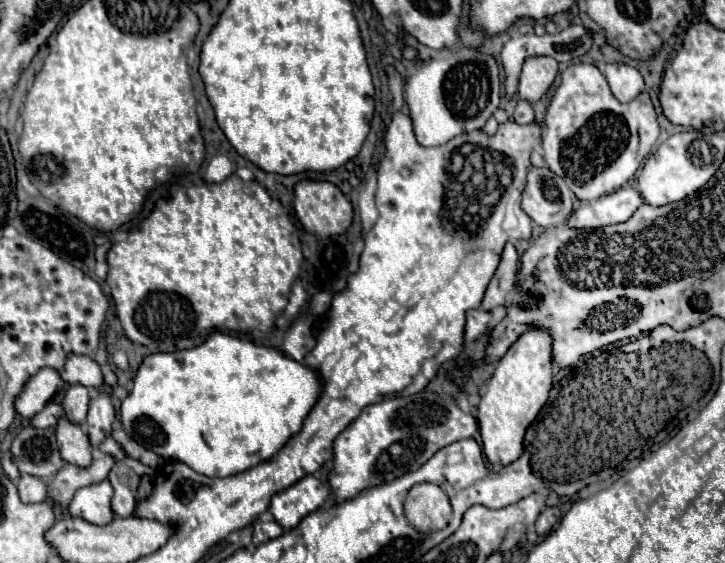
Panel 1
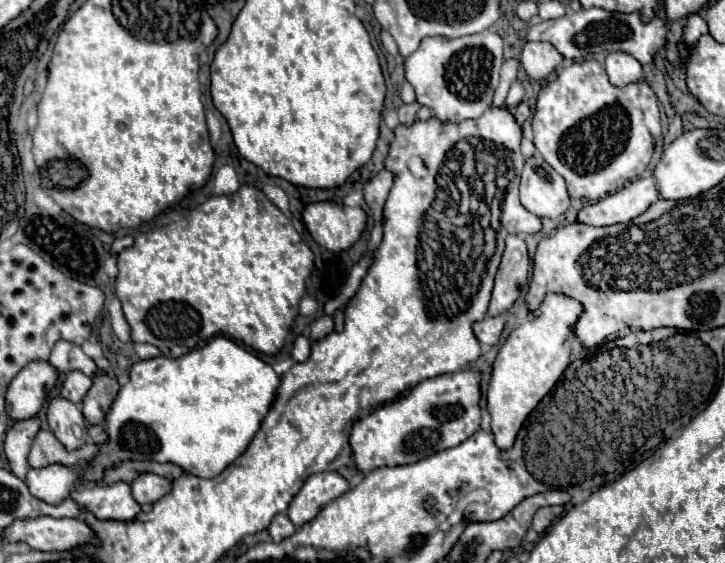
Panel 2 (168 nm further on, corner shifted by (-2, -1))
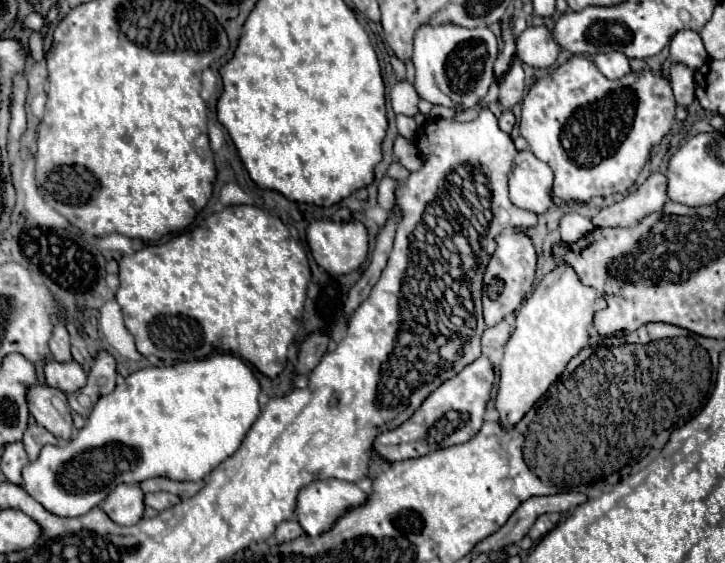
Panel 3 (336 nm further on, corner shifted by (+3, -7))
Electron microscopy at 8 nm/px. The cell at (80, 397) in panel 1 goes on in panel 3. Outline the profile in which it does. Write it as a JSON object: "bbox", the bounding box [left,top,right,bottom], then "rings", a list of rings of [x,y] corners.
{"bbox":[44,361,86,395],"rings":[[[46,361],[44,365],[44,375],[46,375],[46,383],[50,387],[56,387],[60,391],[64,391],[66,395],[70,391],[78,391],[78,387],[82,387],[82,383],[86,383],[86,371],[82,369],[82,365],[78,361]]]}

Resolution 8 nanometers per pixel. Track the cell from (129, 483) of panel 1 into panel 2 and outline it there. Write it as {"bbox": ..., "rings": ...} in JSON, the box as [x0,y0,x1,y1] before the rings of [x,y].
{"bbox":[131,473,171,505],"rings":[[[139,473],[139,477],[131,483],[133,499],[139,505],[155,503],[159,497],[169,493],[169,489],[171,489],[171,481],[155,475],[155,473]]]}

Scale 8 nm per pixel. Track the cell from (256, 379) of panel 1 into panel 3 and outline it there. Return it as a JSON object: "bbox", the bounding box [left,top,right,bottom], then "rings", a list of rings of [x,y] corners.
{"bbox":[22,353,260,517],"rings":[[[216,353],[200,361],[172,367],[138,369],[128,375],[122,385],[116,385],[112,393],[98,399],[84,427],[78,429],[70,441],[42,447],[38,459],[22,469],[22,487],[52,515],[78,517],[102,505],[120,483],[136,485],[152,477],[200,481],[240,447],[260,413],[258,393],[260,385],[250,367],[230,353]]]}

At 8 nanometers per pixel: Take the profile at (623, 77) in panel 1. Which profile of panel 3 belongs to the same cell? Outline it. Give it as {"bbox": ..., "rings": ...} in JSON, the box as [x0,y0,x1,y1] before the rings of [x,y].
{"bbox":[592,51,630,79],"rings":[[[610,51],[610,53],[596,53],[592,57],[594,65],[598,67],[598,71],[608,77],[608,79],[620,79],[622,75],[626,75],[630,71],[630,63],[628,57],[622,55],[620,51]]]}

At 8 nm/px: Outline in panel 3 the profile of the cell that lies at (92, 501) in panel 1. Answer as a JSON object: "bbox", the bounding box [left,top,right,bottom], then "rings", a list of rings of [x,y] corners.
{"bbox":[100,485,144,525],"rings":[[[118,485],[100,505],[118,525],[134,525],[144,515],[144,491],[138,485]]]}

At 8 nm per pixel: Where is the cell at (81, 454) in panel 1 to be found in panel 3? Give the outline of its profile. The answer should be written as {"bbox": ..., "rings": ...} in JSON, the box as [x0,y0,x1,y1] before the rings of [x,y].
{"bbox":[26,383,72,439],"rings":[[[34,383],[28,387],[26,393],[28,409],[34,415],[36,423],[46,427],[52,435],[58,435],[58,439],[70,439],[72,435],[72,409],[66,401],[66,393],[60,389],[54,389],[50,385]]]}

